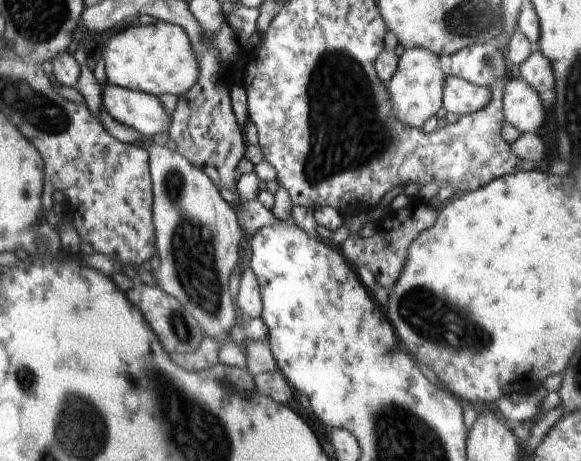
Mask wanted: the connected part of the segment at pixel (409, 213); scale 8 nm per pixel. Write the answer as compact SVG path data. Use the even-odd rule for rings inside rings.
M407 190L407 193L409 205L393 213L388 212L384 218L381 218L372 237L365 238L358 235L350 235L341 245L345 259L356 269L361 265L367 267L373 277L377 279L377 283L381 283L387 291L391 291L391 287L401 277L401 271L405 269L407 249L413 243L413 239L419 233L431 229L435 225L438 215L438 210L433 211L433 209L429 209L429 205L425 205L425 201L418 199L418 195L414 190Z

